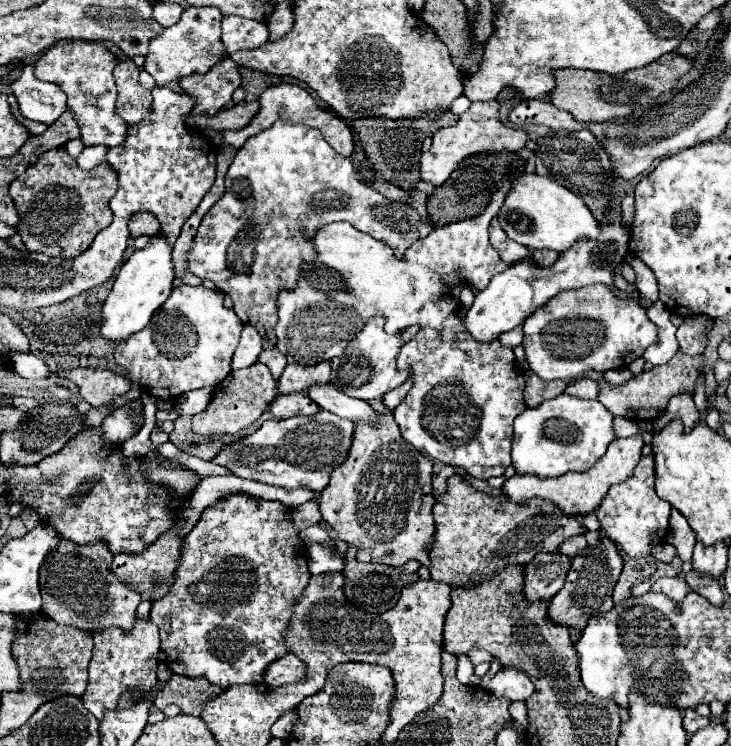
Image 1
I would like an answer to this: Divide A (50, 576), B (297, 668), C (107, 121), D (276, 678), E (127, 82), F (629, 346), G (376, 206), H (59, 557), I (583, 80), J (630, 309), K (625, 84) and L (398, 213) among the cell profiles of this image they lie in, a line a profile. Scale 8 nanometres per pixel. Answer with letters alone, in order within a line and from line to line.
A H
B D
C
E
F J
G L
I K

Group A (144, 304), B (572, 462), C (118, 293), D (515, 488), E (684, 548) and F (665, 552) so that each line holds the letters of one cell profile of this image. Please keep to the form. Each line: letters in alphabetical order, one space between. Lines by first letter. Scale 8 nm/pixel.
A C
B
D
E
F

